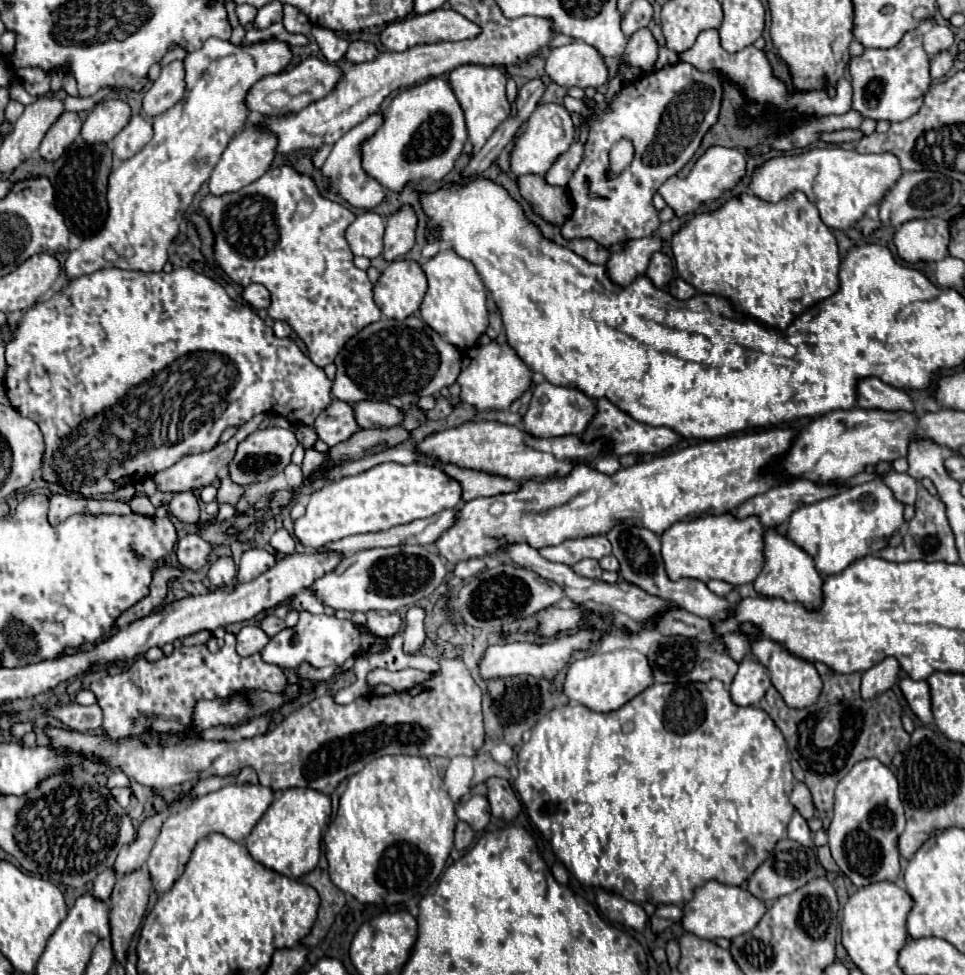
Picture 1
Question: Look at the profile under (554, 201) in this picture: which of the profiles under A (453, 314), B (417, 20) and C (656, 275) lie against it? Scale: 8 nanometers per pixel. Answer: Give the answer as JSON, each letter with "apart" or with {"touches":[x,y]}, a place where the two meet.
{"A":"apart","B":"apart","C":"apart"}

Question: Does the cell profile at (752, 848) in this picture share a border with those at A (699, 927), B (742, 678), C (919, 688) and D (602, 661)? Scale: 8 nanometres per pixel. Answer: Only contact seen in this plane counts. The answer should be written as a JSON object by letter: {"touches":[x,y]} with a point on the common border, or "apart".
{"A":{"touches":[703,885]},"B":{"touches":[736,703]},"C":"apart","D":{"touches":[614,709]}}

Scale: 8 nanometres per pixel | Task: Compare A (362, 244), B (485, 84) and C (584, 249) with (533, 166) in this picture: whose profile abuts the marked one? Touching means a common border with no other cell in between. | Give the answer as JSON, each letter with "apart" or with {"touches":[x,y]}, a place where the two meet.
{"A":"apart","B":"apart","C":"apart"}

